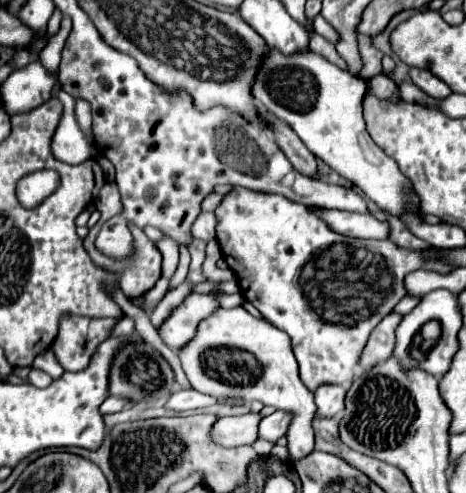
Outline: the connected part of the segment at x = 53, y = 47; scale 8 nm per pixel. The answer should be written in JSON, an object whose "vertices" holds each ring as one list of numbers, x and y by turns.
{"vertices":[[64,17,62,25,60,25,60,31,54,37,48,37,46,47,40,51,40,61,42,61,42,65,46,65,46,69,54,71,60,65,62,45,66,43,66,37,70,35,70,29,72,29,72,21,70,21,70,17]]}

